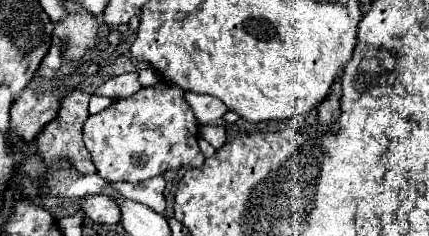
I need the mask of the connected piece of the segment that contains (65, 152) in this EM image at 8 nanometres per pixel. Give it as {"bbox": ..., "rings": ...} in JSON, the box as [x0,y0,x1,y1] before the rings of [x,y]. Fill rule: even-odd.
{"bbox":[36,90,96,174],"rings":[[[82,90],[68,92],[66,98],[62,100],[58,116],[52,122],[48,122],[48,126],[44,126],[44,130],[38,134],[38,138],[36,138],[38,154],[48,168],[56,166],[60,160],[68,160],[72,170],[76,170],[78,174],[96,174],[96,168],[90,160],[90,154],[88,154],[88,150],[84,148],[84,142],[82,142],[82,126],[84,126],[86,118],[90,116],[88,100],[90,100],[88,92],[82,92]]]}

